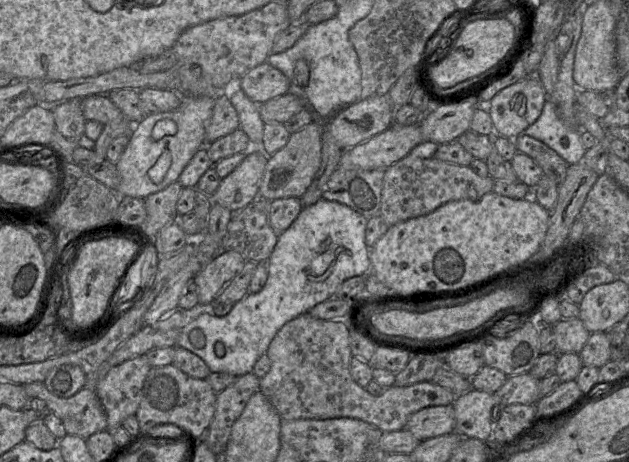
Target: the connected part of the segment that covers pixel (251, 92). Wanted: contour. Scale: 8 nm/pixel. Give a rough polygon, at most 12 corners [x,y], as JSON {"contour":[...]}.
{"contour":[[264,62],[239,86],[262,104],[288,93],[290,80]]}

